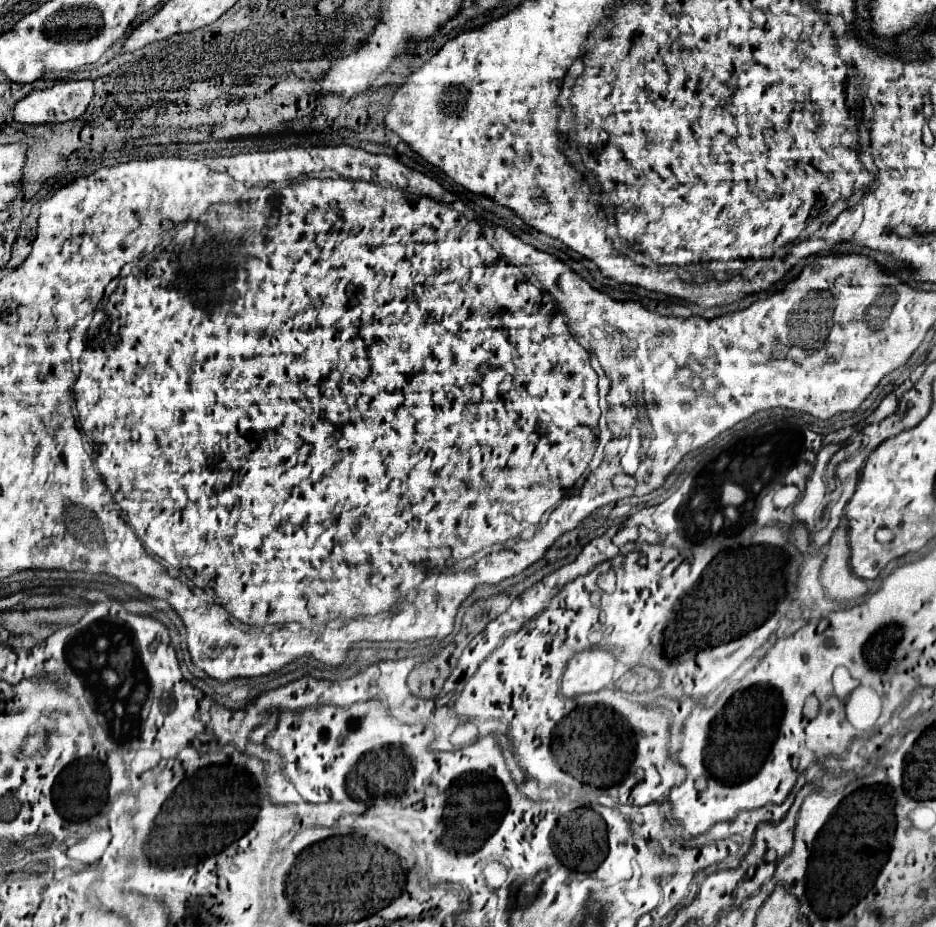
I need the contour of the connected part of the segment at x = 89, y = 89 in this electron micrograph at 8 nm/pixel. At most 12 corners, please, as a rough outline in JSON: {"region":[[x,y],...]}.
{"region":[[92,80],[32,90],[14,106],[22,124],[80,118]]}

